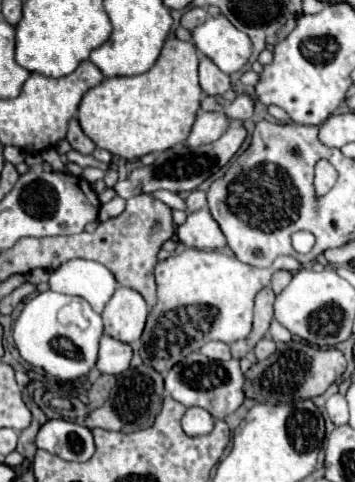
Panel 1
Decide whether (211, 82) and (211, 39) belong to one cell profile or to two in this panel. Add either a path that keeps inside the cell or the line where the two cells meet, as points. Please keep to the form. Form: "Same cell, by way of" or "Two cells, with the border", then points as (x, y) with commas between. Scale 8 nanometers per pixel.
Two cells, with the border (200, 54), (208, 56), (222, 72), (233, 77)

